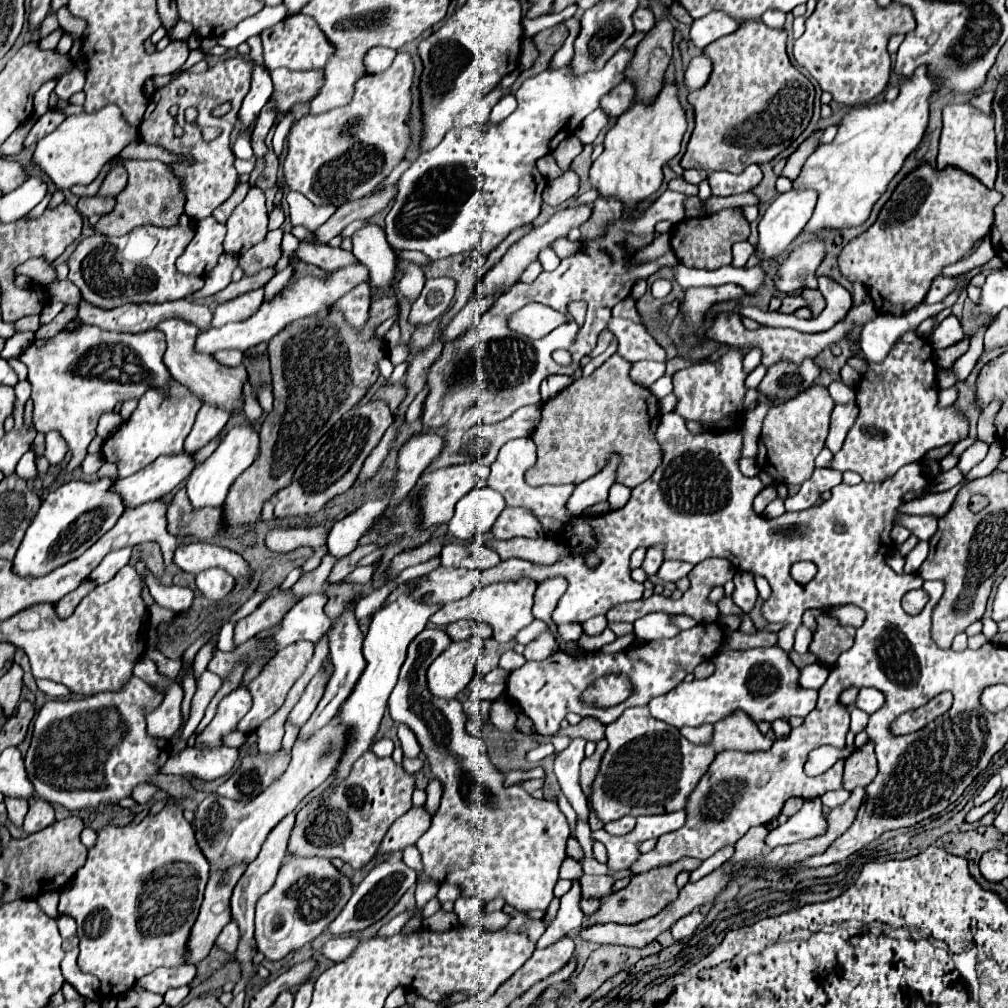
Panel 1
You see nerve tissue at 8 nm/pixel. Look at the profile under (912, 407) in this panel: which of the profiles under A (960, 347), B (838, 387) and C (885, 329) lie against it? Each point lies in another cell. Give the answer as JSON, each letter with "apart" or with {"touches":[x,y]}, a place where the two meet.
{"A":{"touches":[934,357]},"B":{"touches":[855,395]},"C":{"touches":[891,348]}}

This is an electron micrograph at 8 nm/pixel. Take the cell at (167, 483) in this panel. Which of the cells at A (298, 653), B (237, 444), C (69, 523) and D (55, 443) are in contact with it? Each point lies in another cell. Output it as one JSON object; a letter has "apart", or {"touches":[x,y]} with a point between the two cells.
{"A":"apart","B":{"touches":[189,474]},"C":{"touches":[117,493]},"D":"apart"}

